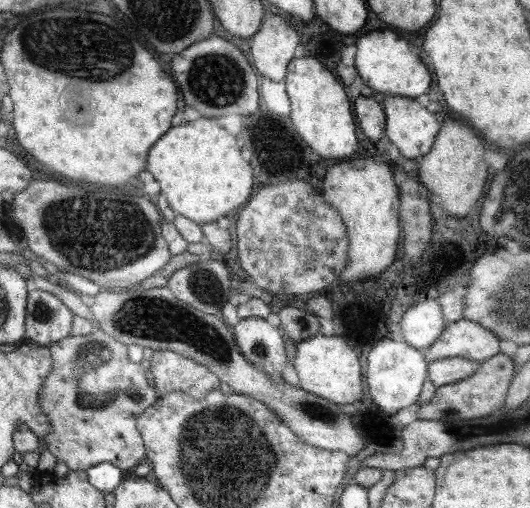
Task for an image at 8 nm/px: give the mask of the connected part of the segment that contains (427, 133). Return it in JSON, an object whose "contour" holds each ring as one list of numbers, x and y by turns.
{"contour":[[383,95,380,101,385,113,385,133,400,150,404,162,419,160,420,157,429,154,437,139,436,135,439,134,438,131,441,131,438,119,432,113,428,113,424,105,418,107,419,101,414,101,412,98]]}

